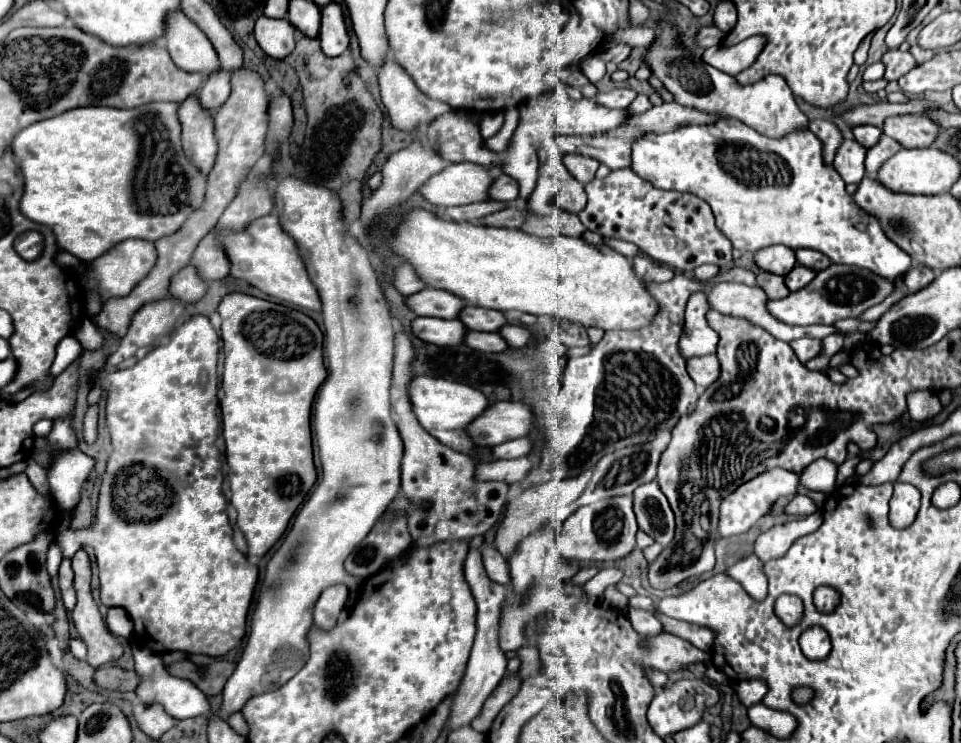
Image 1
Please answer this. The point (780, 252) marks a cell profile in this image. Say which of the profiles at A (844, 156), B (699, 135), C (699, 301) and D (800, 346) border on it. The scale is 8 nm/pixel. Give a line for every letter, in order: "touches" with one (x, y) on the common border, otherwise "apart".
A: apart
B: touches (777, 244)
C: apart
D: apart

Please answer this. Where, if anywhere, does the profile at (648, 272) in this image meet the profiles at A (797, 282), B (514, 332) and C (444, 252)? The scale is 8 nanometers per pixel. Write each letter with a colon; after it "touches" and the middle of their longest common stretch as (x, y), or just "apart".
A: apart
B: apart
C: touches (636, 272)

